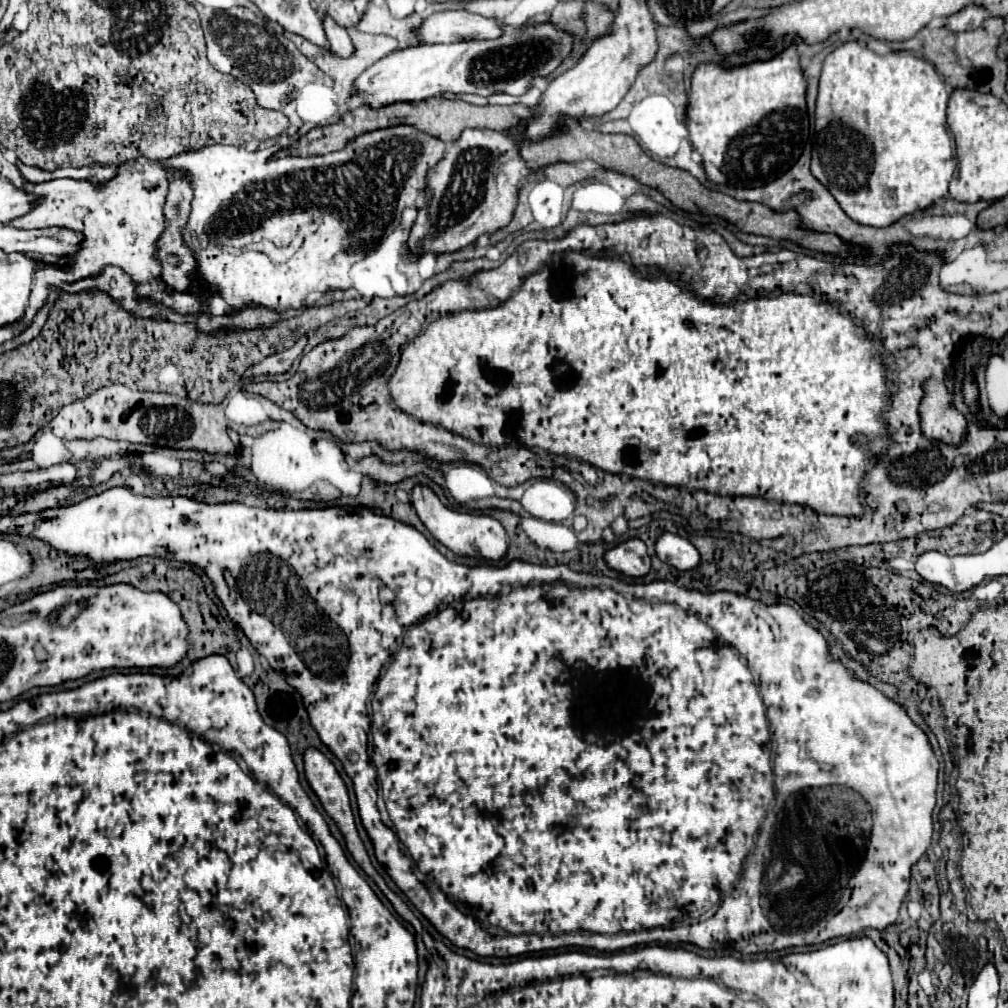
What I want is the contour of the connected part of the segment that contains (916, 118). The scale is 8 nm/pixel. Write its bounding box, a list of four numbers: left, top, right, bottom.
[813,42,957,228]

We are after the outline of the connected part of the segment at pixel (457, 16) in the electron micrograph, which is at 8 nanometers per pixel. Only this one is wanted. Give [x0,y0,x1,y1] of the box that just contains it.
[417,12,505,44]

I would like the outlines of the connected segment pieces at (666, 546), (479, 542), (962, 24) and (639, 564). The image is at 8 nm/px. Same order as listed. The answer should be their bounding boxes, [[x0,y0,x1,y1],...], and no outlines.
[[655,532,701,572],[411,484,507,562],[945,6,989,32],[605,538,651,578]]

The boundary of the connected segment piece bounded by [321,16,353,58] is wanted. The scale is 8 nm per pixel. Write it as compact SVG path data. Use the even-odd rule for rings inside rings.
M321 16L323 18L323 26L325 26L325 32L329 36L329 48L333 54L341 56L341 58L349 58L353 56L353 42L347 34L347 30L343 26L339 26L335 20L327 18L327 16Z

